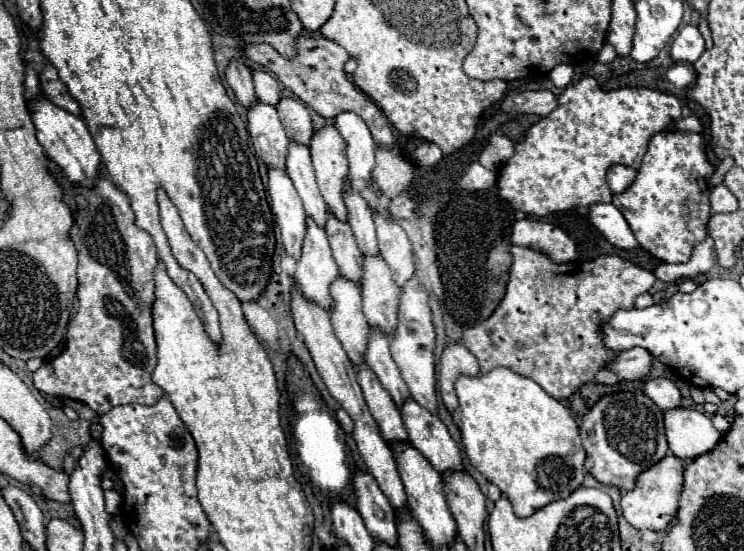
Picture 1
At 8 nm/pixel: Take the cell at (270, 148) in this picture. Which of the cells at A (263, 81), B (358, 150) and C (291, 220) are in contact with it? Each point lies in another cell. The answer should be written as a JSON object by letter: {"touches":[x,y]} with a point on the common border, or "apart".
{"A":{"touches":[266,102]},"B":"apart","C":{"touches":[277,167]}}

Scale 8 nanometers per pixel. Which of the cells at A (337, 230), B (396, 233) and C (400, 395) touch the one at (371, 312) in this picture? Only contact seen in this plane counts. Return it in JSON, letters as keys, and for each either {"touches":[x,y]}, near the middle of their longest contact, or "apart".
{"A":{"touches":[361,268]},"B":{"touches":[389,269]},"C":{"touches":[380,329]}}

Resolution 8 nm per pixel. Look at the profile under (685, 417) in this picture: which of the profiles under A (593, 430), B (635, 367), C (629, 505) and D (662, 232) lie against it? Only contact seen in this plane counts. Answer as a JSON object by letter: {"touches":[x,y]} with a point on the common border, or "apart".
{"A":{"touches":[665,433]},"B":"apart","C":{"touches":[676,456]},"D":"apart"}

